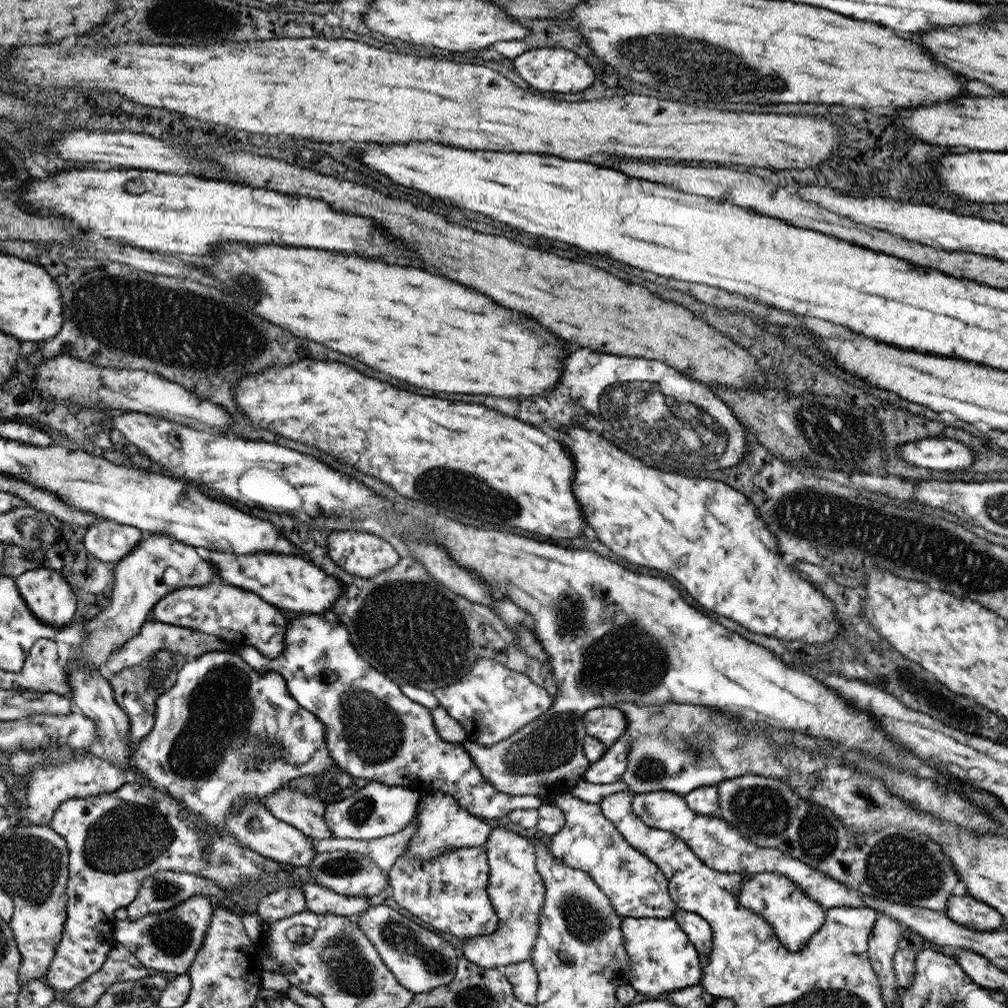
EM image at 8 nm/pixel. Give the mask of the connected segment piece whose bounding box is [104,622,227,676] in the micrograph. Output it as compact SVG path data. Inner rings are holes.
M145 622L135 636L132 636L112 655L108 656L108 659L104 664L104 675L109 676L117 674L120 670L123 670L128 666L133 666L145 658L148 658L152 653L160 648L175 650L175 652L181 656L181 663L183 663L185 661L191 661L205 652L227 650L225 646L227 646L227 644L225 644L221 638L217 638L211 634L201 634L190 628L175 627L159 622Z

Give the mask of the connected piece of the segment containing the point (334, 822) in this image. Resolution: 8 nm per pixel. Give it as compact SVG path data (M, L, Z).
M367 781L350 796L332 803L325 803L325 825L331 831L331 837L351 838L351 840L373 840L403 830L415 818L418 792L412 789L384 785Z

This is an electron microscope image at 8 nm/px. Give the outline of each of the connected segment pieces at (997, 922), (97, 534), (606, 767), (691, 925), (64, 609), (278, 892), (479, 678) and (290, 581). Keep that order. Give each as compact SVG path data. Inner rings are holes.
M966 893L960 896L950 894L947 897L944 915L949 920L974 931L997 930L1002 924L1001 915L996 910Z
M99 519L89 525L83 536L83 546L100 561L117 562L141 540L142 531Z
M625 734L615 739L595 762L590 762L583 782L600 785L619 781L628 761L628 744L630 740Z
M679 908L674 909L672 919L687 935L687 939L704 961L711 951L712 932L709 923L698 914L685 912Z
M53 569L25 571L15 579L17 592L43 624L69 626L75 612L75 596L61 573Z
M280 886L263 892L255 907L256 914L268 926L276 920L287 918L307 908L302 890L297 887Z
M489 659L476 660L464 678L445 688L436 688L432 693L438 706L462 724L465 739L485 746L498 743L517 732L551 707L553 699L528 676Z
M205 550L205 559L216 568L219 578L234 587L256 593L261 600L280 610L293 611L297 614L321 615L330 617L333 601L338 599L341 585L323 569L301 557L283 553L237 553Z

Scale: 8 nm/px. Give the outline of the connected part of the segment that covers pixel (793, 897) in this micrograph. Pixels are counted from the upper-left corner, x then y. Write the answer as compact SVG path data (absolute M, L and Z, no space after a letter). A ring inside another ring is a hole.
M761 872L761 874L741 874L741 887L737 895L738 903L765 919L777 936L777 941L791 952L802 950L819 927L822 926L825 909L781 874Z

